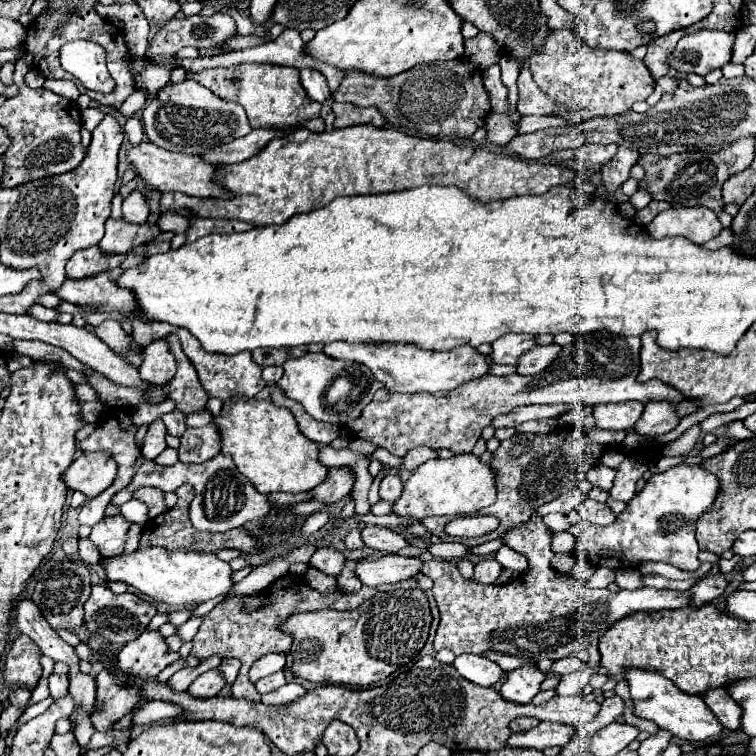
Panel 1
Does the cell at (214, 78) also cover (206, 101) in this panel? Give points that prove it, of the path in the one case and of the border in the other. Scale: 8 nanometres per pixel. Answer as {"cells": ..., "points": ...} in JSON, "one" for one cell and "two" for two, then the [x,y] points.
{"cells":"two","points":[[187,78],[202,83],[219,99],[238,103],[246,111],[248,122],[252,129]]}

